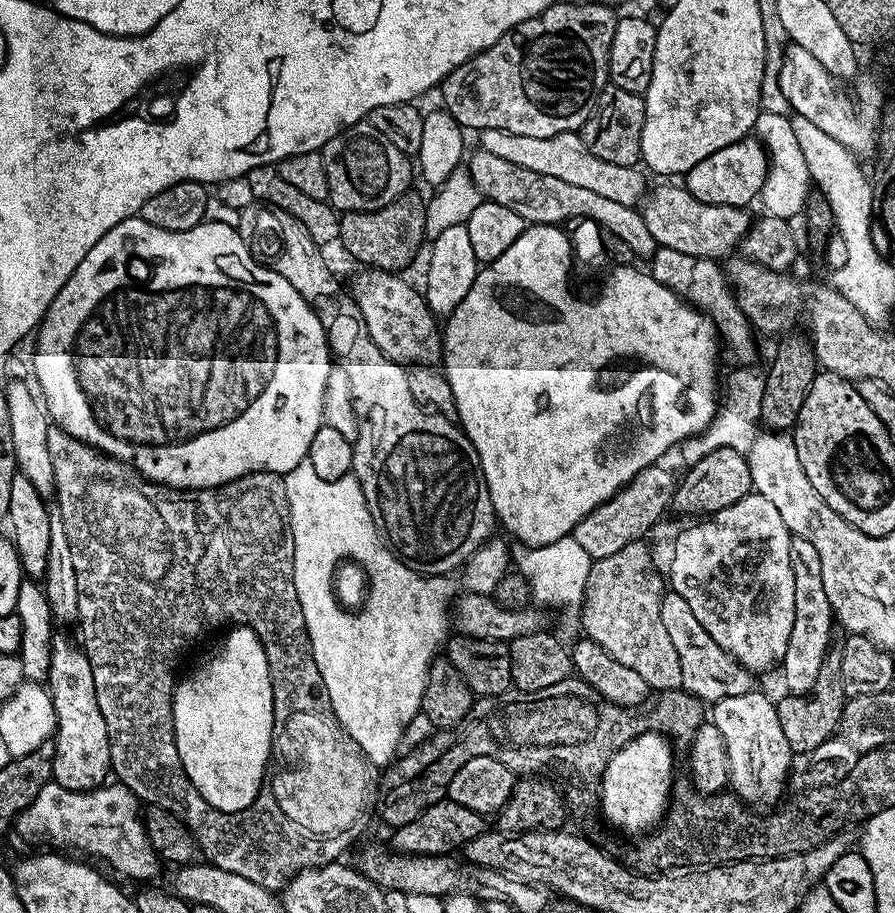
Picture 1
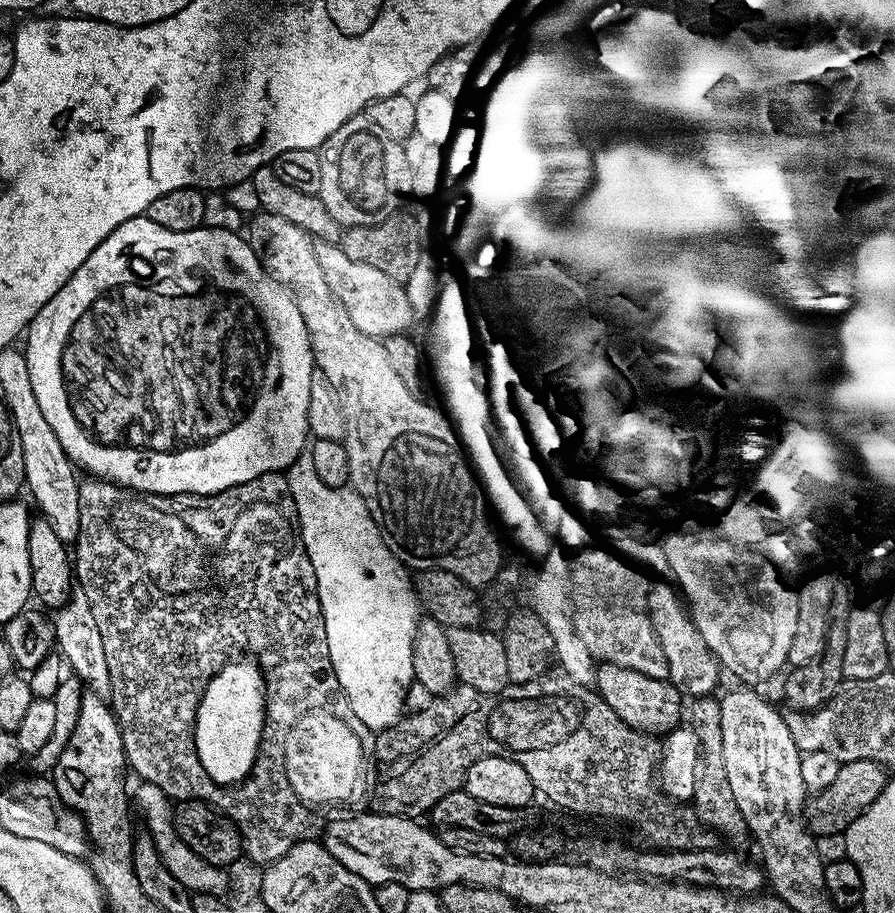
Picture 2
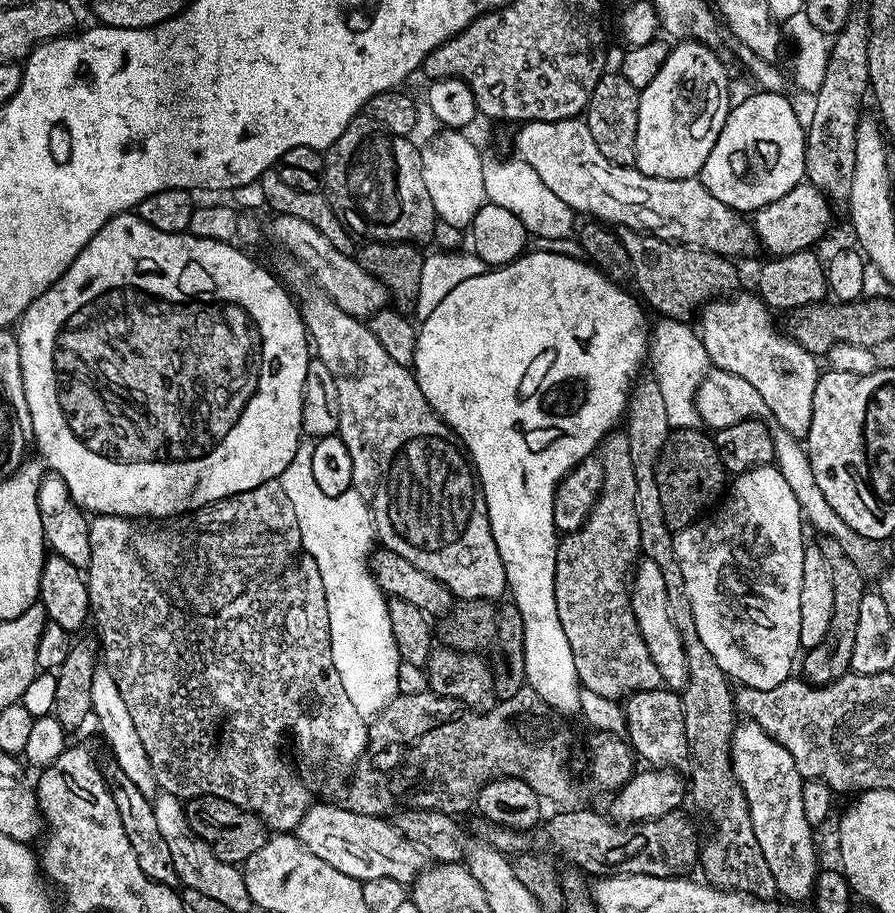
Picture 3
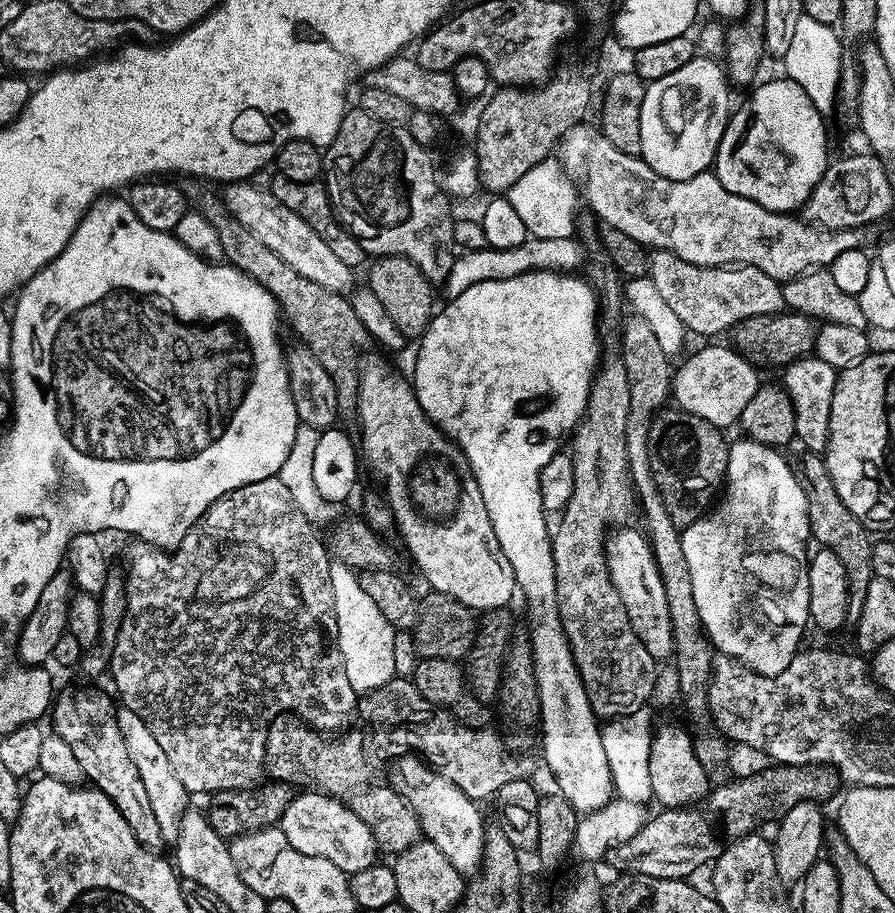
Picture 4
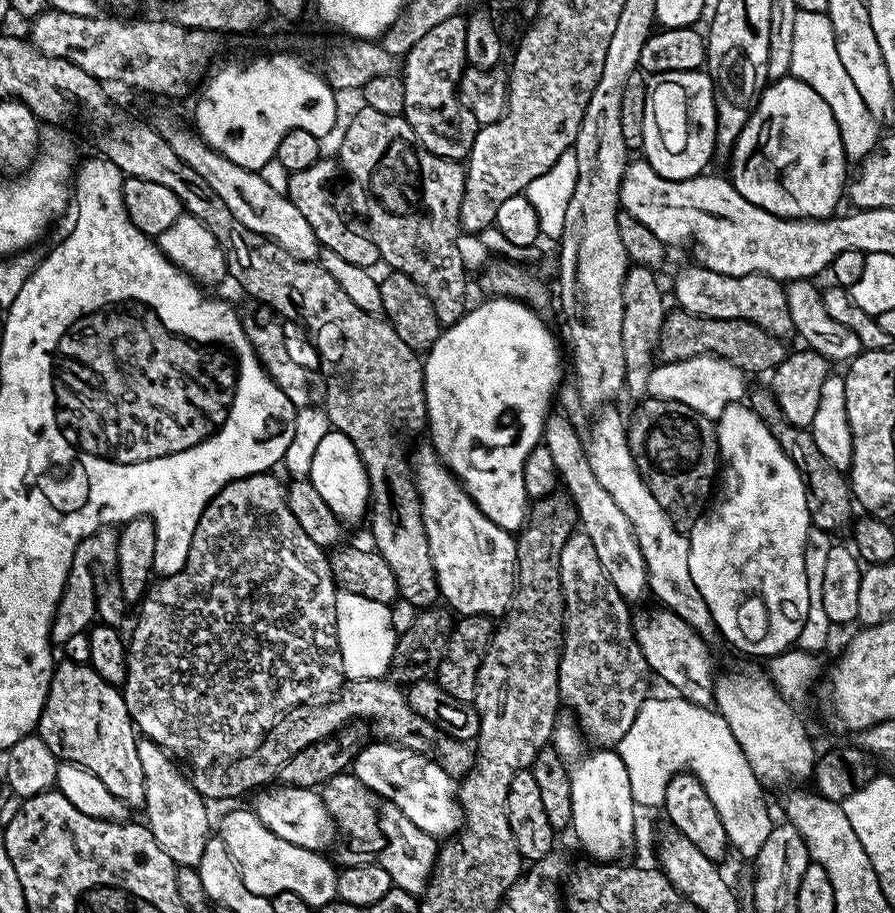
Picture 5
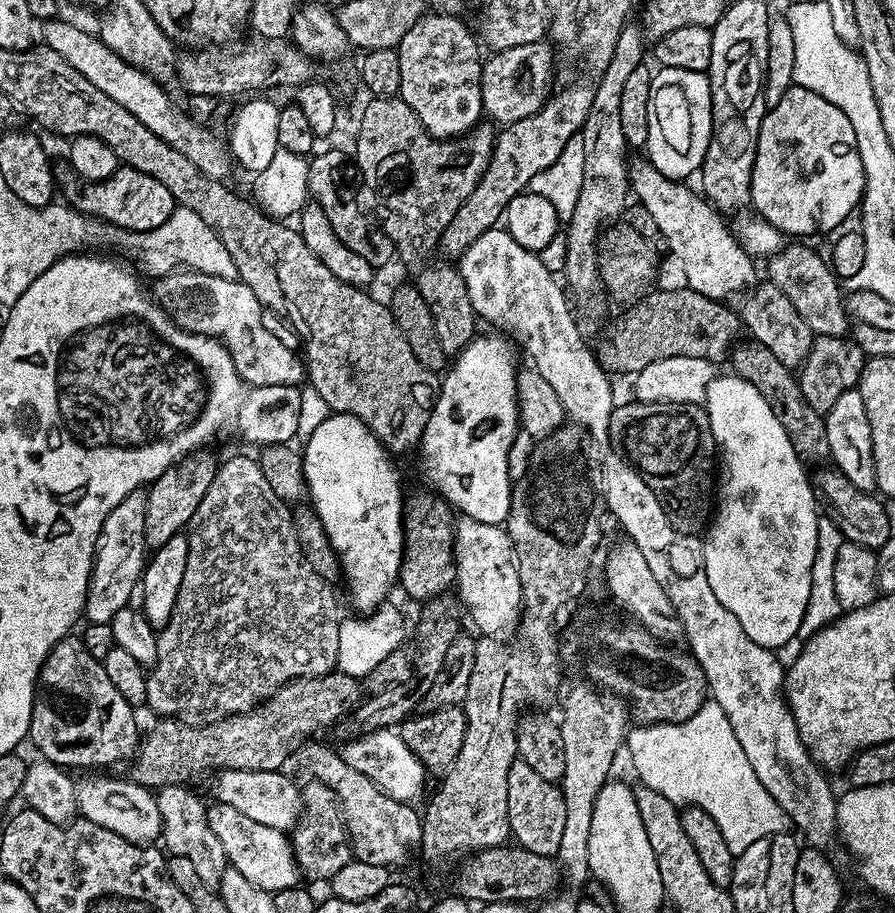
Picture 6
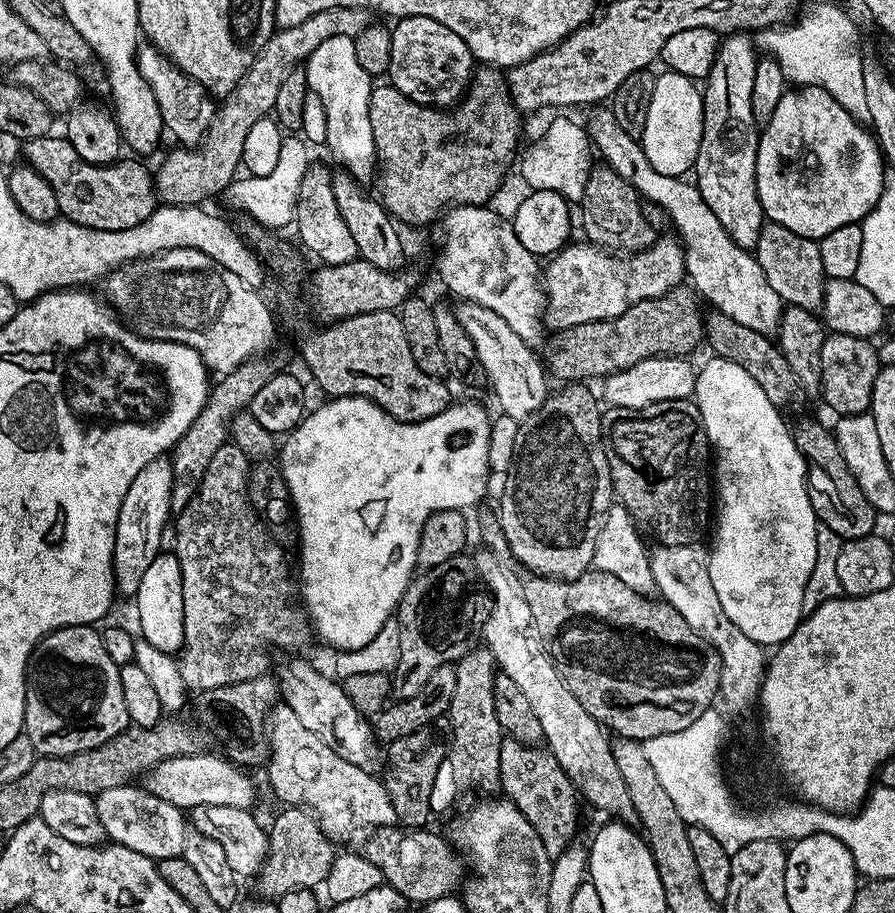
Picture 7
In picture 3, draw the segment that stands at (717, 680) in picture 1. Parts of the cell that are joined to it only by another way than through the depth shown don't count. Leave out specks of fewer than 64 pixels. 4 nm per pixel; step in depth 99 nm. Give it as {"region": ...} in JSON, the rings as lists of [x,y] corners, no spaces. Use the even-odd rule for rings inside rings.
{"region":[[[644,558],[635,565],[630,591],[634,618],[638,622],[638,630],[642,630],[642,642],[646,642],[646,650],[650,650],[654,666],[658,666],[663,687],[682,690],[688,684],[686,650],[682,650],[682,638],[678,638],[678,630],[666,606],[666,581],[662,578],[662,570],[658,570],[654,561]]]}

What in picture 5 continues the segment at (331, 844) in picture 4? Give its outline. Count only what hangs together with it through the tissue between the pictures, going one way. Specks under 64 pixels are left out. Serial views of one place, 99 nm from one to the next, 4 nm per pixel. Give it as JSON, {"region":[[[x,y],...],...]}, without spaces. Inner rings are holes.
{"region":[[[290,784],[268,786],[257,791],[251,800],[251,811],[256,813],[256,817],[269,830],[278,834],[278,838],[286,838],[286,842],[294,842],[294,846],[305,848],[311,852],[323,853],[328,850],[324,848],[330,847],[329,849],[331,849],[333,847],[332,839],[338,836],[336,822],[326,810],[319,791],[315,787],[297,788]]]}

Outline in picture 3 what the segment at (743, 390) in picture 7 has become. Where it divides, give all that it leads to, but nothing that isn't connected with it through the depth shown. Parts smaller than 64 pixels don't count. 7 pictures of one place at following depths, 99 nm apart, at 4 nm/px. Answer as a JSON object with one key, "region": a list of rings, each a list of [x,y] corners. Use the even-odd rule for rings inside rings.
{"region":[[[764,464],[761,468],[752,468],[749,472],[739,473],[733,480],[736,481],[733,484],[731,481],[726,495],[719,501],[718,507],[711,515],[697,520],[690,526],[679,529],[673,535],[674,554],[678,558],[678,566],[682,566],[682,578],[686,578],[686,594],[690,594],[690,606],[694,610],[694,622],[698,625],[698,634],[702,637],[706,650],[710,650],[714,662],[718,662],[718,666],[722,666],[722,670],[728,675],[729,681],[736,683],[737,680],[737,685],[746,688],[770,690],[774,686],[786,682],[793,675],[792,663],[795,660],[797,663],[798,653],[801,651],[802,558],[806,547],[806,541],[804,541],[806,521],[800,515],[798,498],[794,498],[794,490],[790,490],[790,482],[786,482],[786,478],[780,473],[780,469],[772,464]]]}

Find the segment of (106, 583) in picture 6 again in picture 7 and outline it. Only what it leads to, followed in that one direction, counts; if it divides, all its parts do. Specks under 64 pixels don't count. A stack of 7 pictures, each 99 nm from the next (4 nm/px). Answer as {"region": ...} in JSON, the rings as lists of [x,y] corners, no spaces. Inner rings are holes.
{"region":[[[171,459],[151,460],[142,470],[138,470],[138,474],[134,474],[134,482],[130,482],[126,498],[122,498],[122,510],[118,510],[112,578],[115,591],[119,595],[121,592],[128,598],[135,597],[150,562],[162,552],[160,543],[164,540],[164,527],[168,524],[168,516],[172,515]]]}

